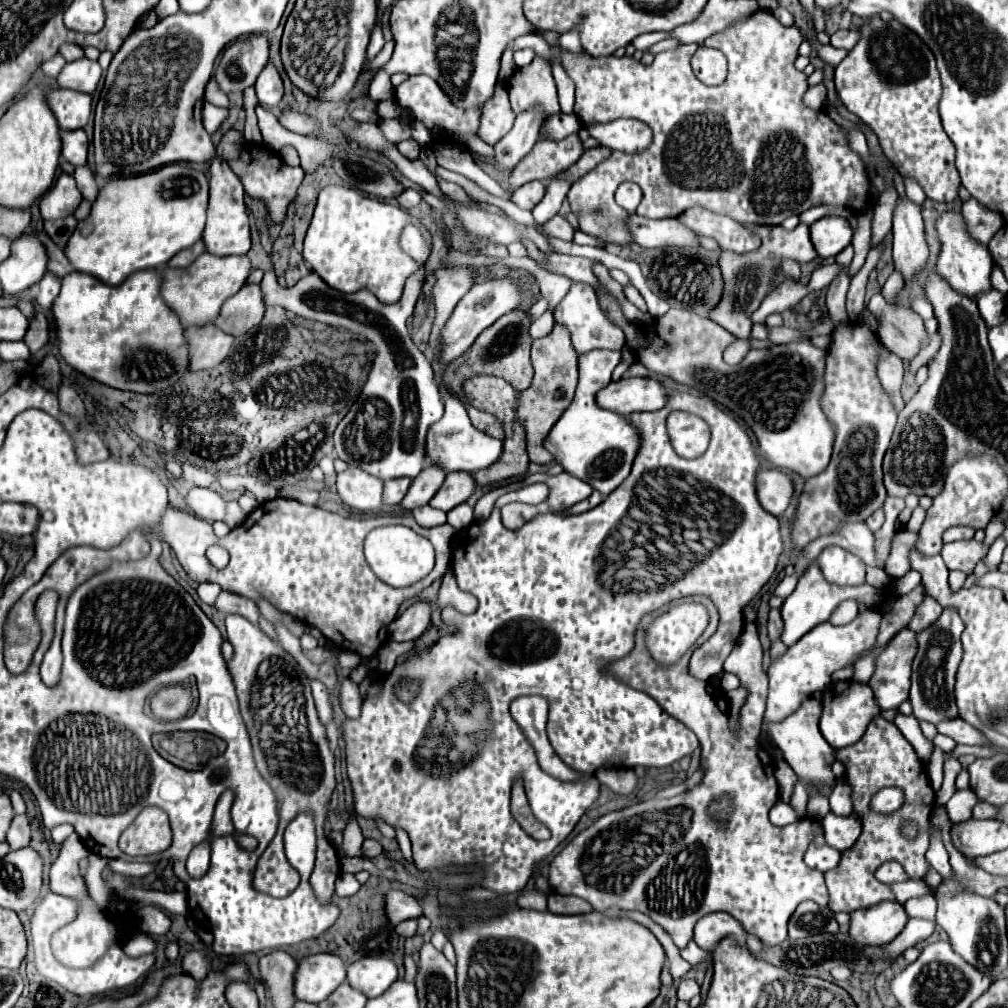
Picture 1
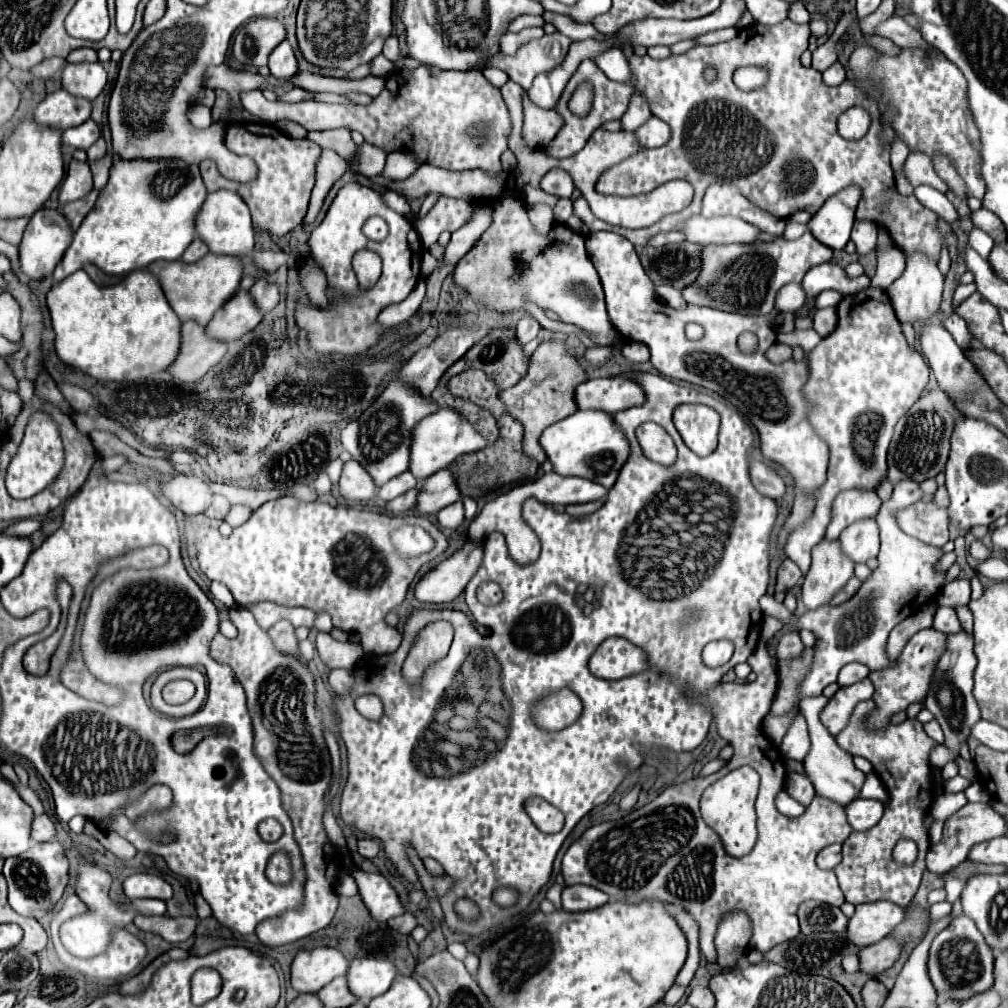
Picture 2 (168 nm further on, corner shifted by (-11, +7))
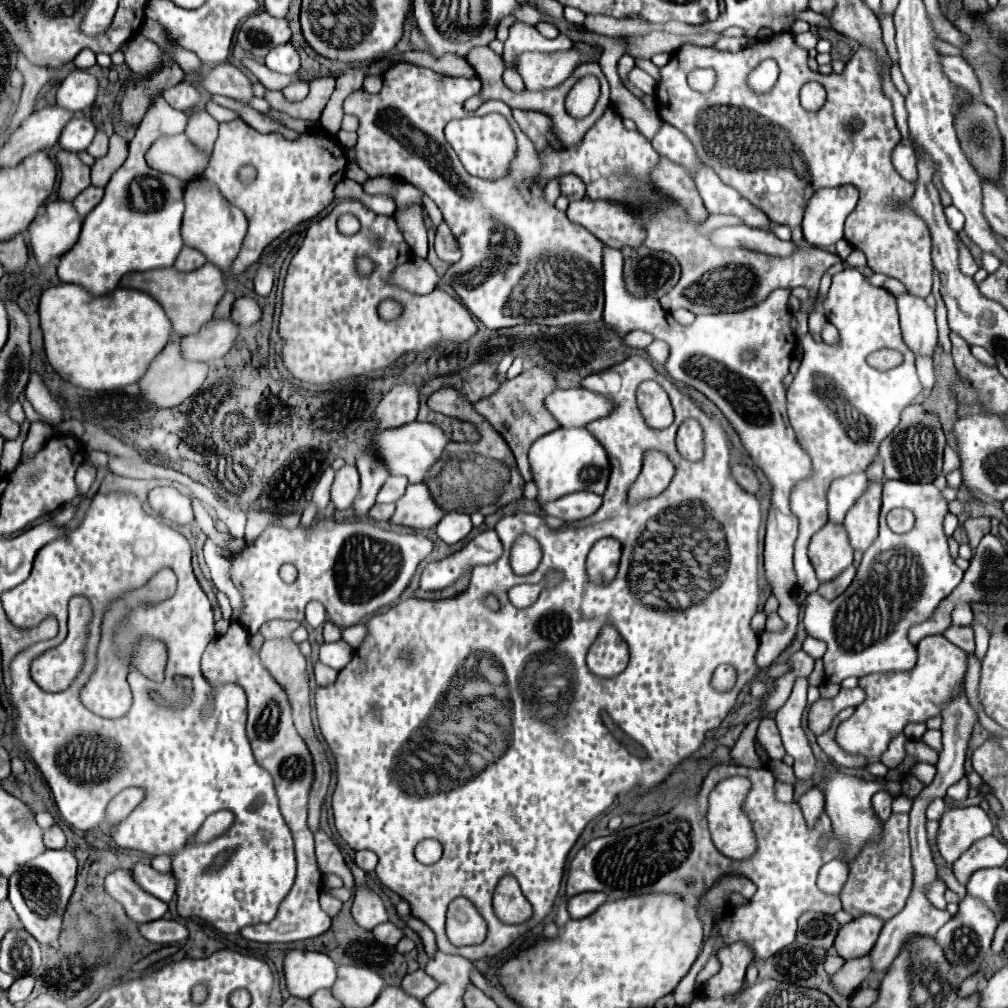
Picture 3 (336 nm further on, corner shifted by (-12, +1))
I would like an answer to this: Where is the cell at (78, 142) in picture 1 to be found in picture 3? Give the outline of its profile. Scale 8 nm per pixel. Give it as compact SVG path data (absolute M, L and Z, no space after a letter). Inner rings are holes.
M74 117L72 123L68 123L68 127L64 127L64 135L60 135L60 147L64 151L86 151L88 145L92 143L96 135L96 127L92 123L92 119L84 119L84 117Z

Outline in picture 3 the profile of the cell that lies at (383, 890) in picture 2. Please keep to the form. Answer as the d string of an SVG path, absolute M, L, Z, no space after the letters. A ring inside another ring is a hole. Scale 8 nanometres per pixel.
M356 885L354 905L352 905L352 917L356 923L364 929L374 929L380 923L388 921L388 913L384 907L384 901L378 893L374 893L368 885Z

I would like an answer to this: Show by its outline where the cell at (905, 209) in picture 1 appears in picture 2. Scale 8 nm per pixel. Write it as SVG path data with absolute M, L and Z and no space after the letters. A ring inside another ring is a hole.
M915 253L907 261L907 267L905 267L903 275L889 285L887 295L891 297L891 303L893 303L893 309L899 317L899 321L917 325L917 323L929 321L939 311L941 291L943 291L943 275L939 273L939 267L929 257L925 257L921 253Z

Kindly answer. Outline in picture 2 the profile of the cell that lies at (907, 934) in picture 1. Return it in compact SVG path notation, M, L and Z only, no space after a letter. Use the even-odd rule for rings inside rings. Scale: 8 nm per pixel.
M885 937L875 945L867 945L859 951L859 971L867 975L879 975L891 967L901 951L901 945L893 937Z

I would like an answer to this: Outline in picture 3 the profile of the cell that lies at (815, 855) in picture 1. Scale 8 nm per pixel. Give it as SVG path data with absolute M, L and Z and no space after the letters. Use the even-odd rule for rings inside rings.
M832 859L822 865L818 873L818 887L826 893L838 895L840 887L846 883L848 877L848 865L844 859Z

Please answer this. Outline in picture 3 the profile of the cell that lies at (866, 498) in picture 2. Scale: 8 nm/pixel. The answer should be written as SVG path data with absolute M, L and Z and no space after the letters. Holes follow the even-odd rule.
M850 475L848 479L836 479L828 489L828 521L842 523L848 509L864 495L868 489L866 475Z

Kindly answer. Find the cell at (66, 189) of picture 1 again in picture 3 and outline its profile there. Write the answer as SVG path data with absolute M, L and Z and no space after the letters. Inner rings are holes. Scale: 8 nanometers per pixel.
M60 151L58 153L58 163L62 171L60 179L60 199L62 201L72 201L78 193L90 187L90 167L84 165L76 153L70 151Z

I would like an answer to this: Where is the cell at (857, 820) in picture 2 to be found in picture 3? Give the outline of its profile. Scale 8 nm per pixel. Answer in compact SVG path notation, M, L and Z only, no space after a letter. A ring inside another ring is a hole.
M880 791L880 793L876 793L876 795L872 797L872 809L874 809L874 813L878 815L878 819L880 819L882 823L892 815L890 803L892 803L892 797L890 797L888 793L884 793L884 791Z

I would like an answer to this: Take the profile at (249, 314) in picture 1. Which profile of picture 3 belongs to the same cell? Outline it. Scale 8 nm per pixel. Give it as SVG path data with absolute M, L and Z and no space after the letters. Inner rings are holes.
M230 317L212 319L208 321L200 333L178 337L180 345L184 347L184 357L192 361L212 361L226 355L236 337L240 333L240 325L234 323Z

